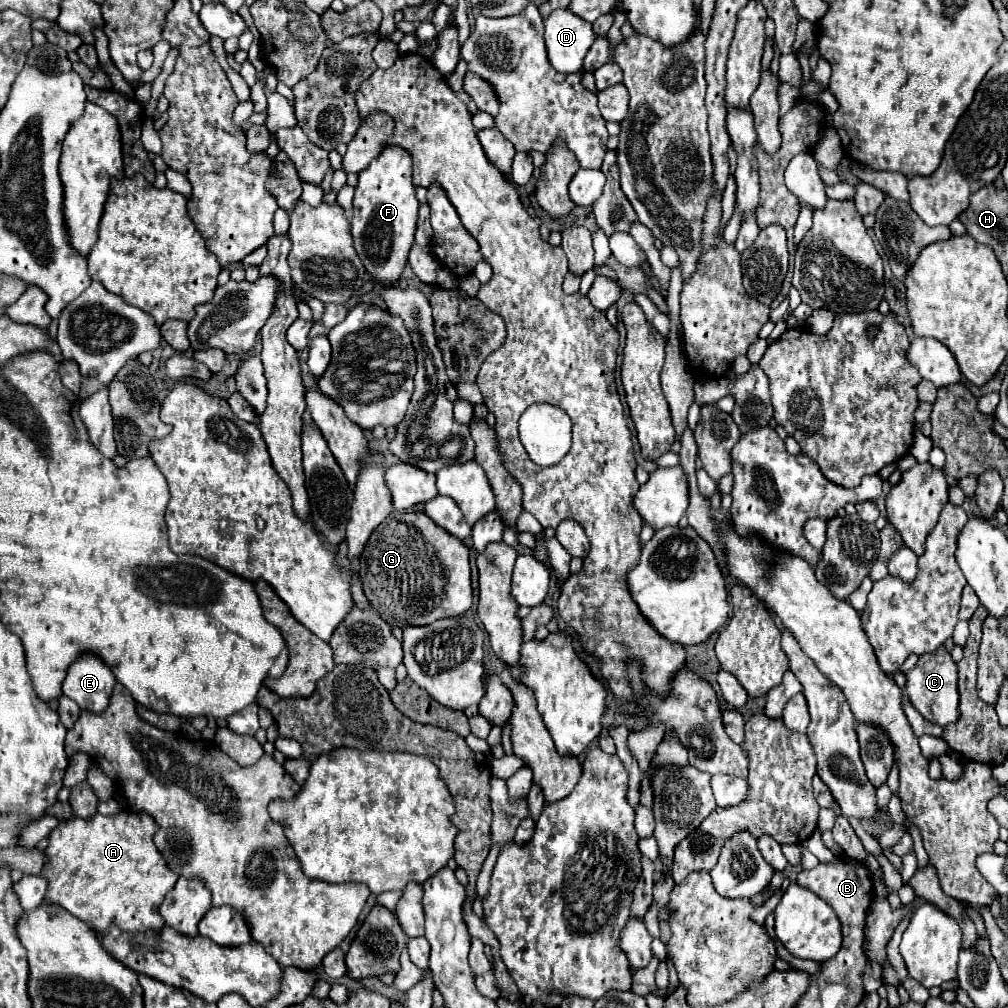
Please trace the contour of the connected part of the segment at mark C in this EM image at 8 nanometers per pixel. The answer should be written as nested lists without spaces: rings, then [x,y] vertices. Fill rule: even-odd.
[[[940,647],[934,655],[922,655],[912,671],[906,673],[908,683],[906,683],[906,695],[910,703],[916,707],[916,711],[928,719],[934,725],[946,727],[950,723],[956,723],[960,717],[958,711],[958,671],[956,663],[952,661],[950,653]]]

